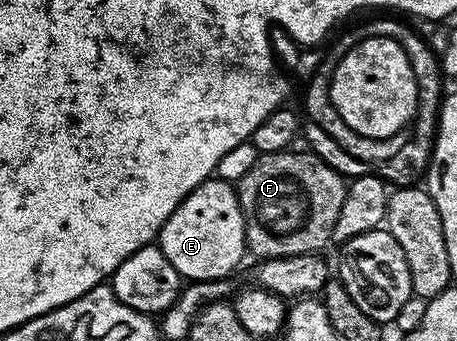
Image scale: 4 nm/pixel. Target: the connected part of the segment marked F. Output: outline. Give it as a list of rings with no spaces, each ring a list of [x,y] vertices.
[[[292,148],[272,154],[260,154],[257,164],[253,164],[253,168],[249,168],[249,172],[245,172],[245,176],[237,184],[245,220],[247,250],[255,253],[256,259],[319,254],[322,246],[331,242],[333,224],[337,224],[337,216],[341,213],[341,204],[347,191],[345,178],[316,153],[306,153],[302,154],[299,148]]]

